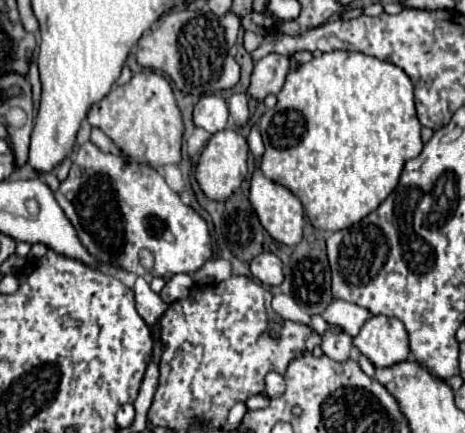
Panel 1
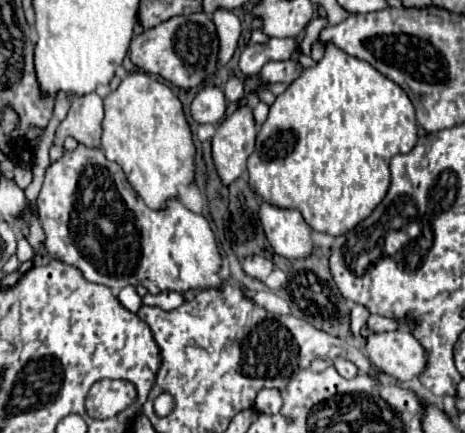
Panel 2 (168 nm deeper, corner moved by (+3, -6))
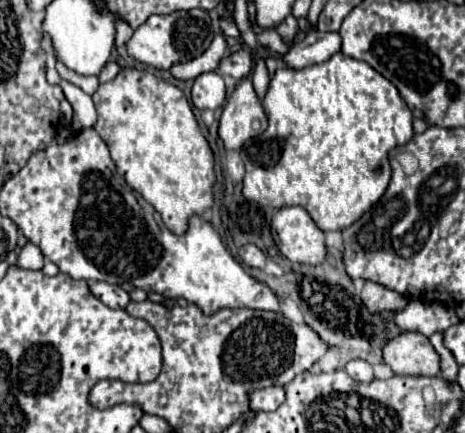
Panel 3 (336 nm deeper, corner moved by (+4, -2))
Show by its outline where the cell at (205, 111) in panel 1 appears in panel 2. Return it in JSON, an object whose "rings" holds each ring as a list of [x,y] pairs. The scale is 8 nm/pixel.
{"rings":[[[204,86],[192,100],[192,118],[200,124],[218,124],[224,118],[226,98],[218,86]]]}

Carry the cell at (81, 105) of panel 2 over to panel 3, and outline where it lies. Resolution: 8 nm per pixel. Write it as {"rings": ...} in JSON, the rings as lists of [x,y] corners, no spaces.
{"rings":[[[61,82],[59,84],[63,88],[65,98],[71,102],[73,106],[73,130],[81,132],[87,128],[93,128],[97,122],[97,110],[93,106],[93,100],[89,94],[85,94],[81,88],[73,86],[71,82]]]}

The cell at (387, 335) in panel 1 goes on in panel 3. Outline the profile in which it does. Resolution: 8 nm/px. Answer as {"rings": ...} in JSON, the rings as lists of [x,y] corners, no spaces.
{"rings":[[[403,332],[383,346],[383,360],[399,376],[437,376],[439,356],[427,336]]]}

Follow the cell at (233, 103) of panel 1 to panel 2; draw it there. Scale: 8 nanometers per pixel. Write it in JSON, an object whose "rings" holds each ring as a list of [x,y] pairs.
{"rings":[[[230,74],[226,86],[224,86],[224,94],[226,94],[226,100],[230,102],[238,102],[244,98],[244,88],[242,88],[242,80],[236,76],[236,74]]]}

